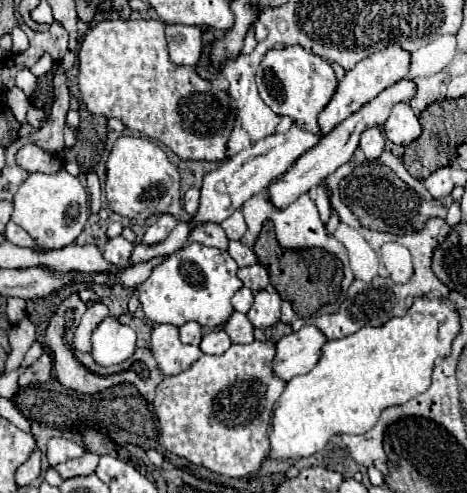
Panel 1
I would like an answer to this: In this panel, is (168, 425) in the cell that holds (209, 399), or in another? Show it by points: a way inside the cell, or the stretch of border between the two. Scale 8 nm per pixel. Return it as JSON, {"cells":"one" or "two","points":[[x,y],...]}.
{"cells":"one","points":[[169,416]]}

